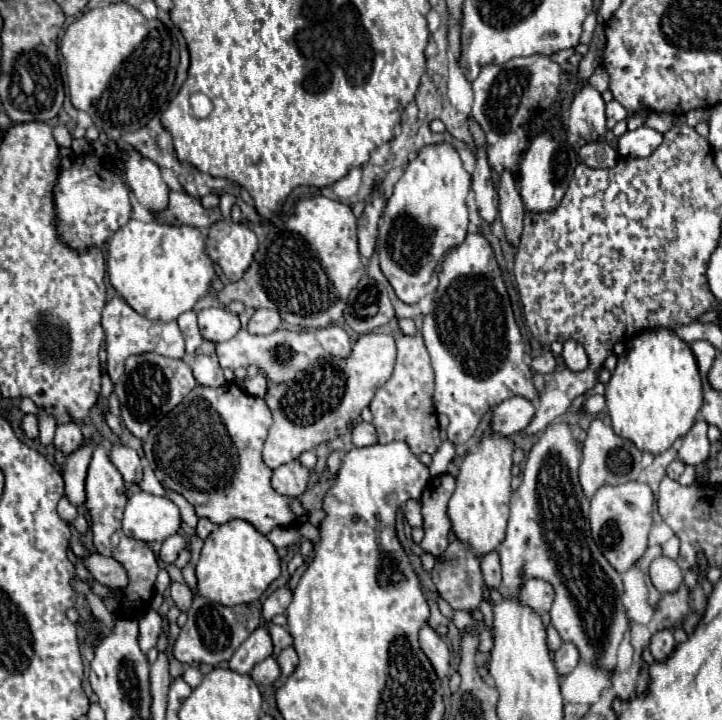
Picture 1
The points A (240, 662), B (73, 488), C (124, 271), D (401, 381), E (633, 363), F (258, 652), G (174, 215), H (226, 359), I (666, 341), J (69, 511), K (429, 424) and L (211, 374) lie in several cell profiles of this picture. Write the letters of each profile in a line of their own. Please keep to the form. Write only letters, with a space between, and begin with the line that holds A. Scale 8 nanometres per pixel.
A F
B
C
D K
E I
G
H
J
L

